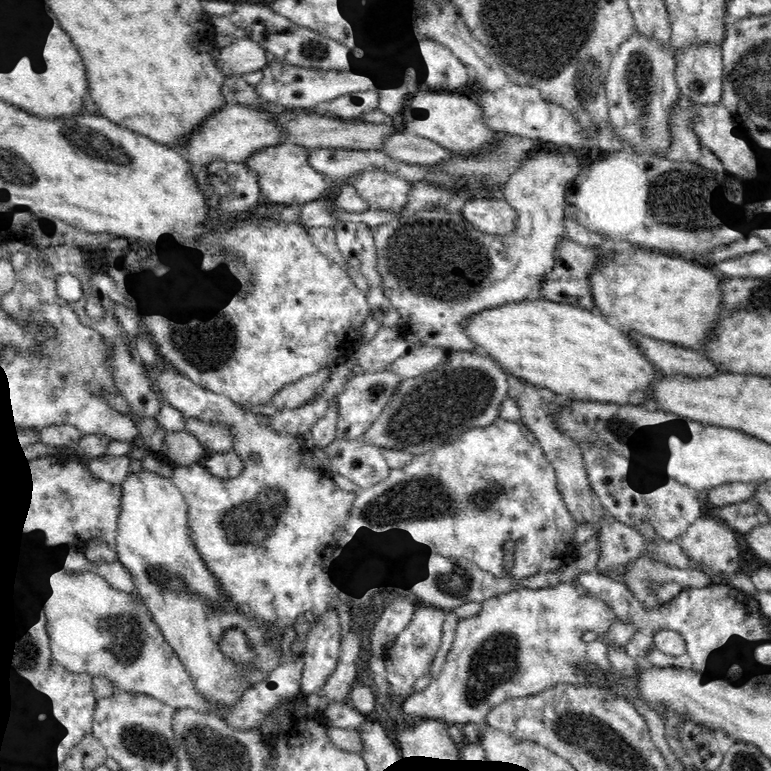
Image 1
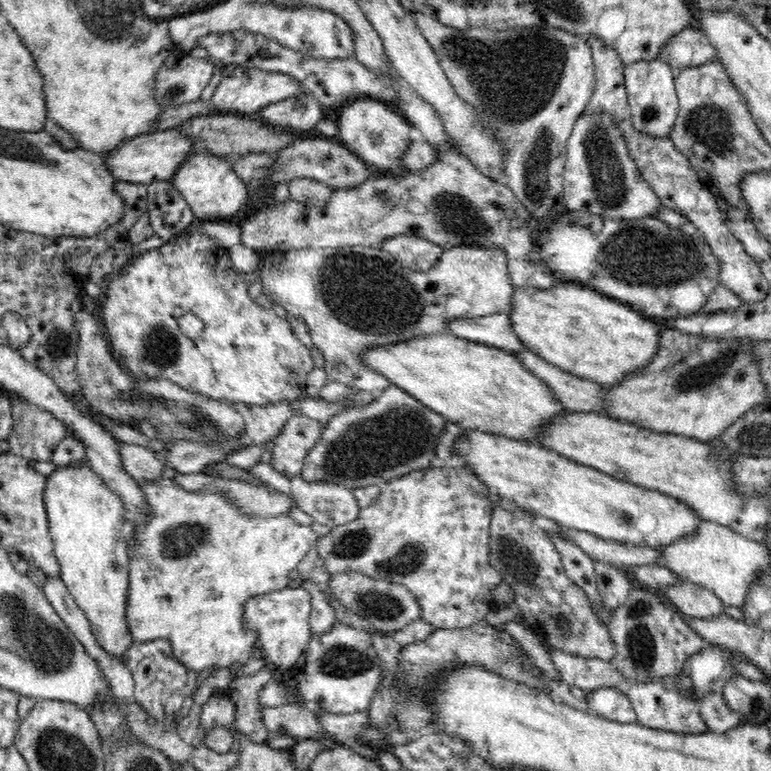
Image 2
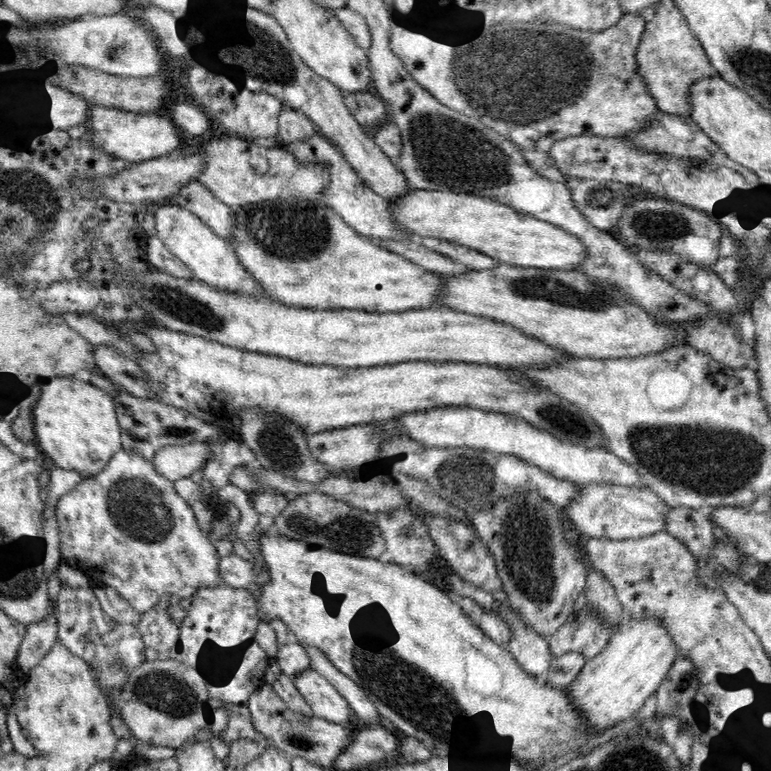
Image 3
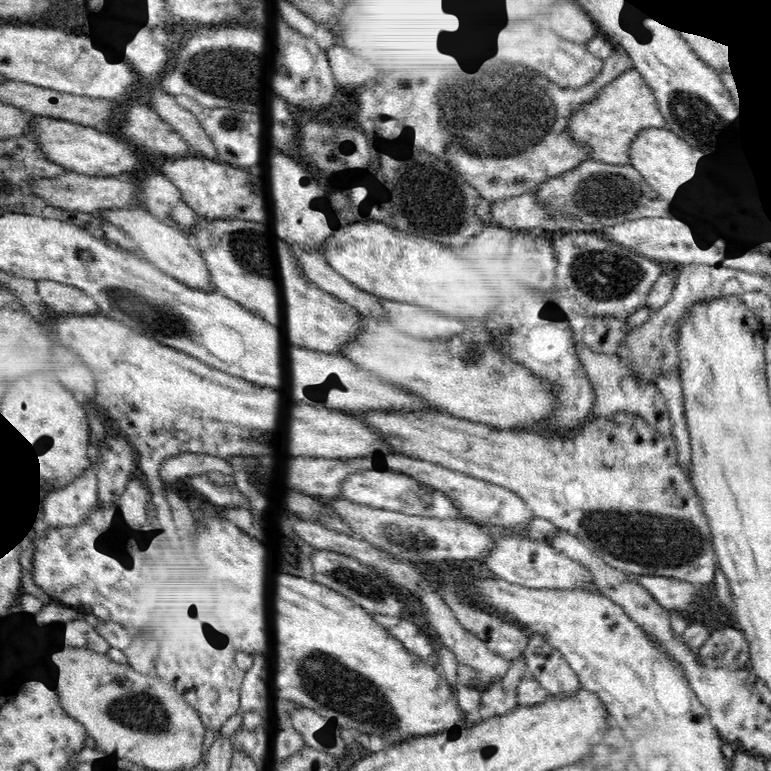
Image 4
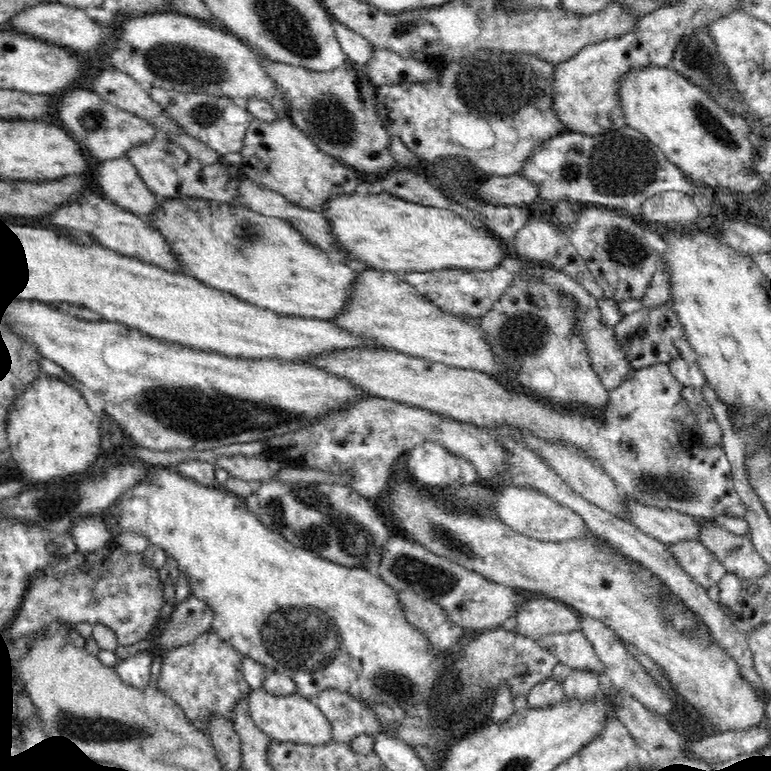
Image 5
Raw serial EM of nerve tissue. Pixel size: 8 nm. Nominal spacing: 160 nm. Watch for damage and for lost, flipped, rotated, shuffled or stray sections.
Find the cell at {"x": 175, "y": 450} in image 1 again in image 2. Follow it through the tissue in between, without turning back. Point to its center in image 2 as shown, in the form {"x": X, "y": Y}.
{"x": 142, "y": 463}

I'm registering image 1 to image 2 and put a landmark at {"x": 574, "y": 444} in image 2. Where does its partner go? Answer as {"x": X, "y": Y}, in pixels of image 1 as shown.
{"x": 630, "y": 393}

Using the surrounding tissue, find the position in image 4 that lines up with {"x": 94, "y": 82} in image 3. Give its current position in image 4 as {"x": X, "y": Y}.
{"x": 86, "y": 101}

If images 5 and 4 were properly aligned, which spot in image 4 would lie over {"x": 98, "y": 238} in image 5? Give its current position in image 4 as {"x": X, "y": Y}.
{"x": 101, "y": 231}

